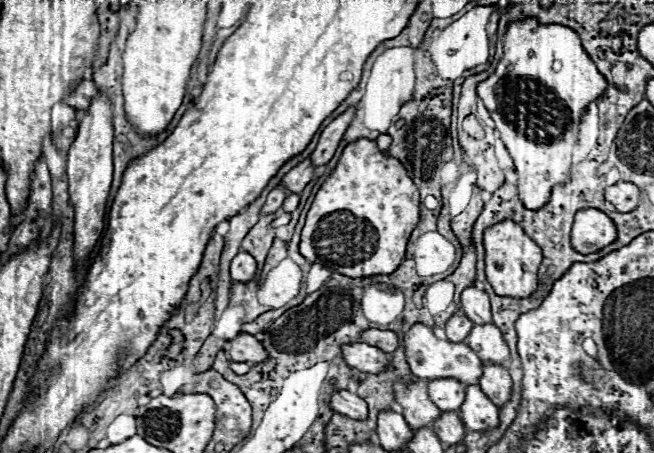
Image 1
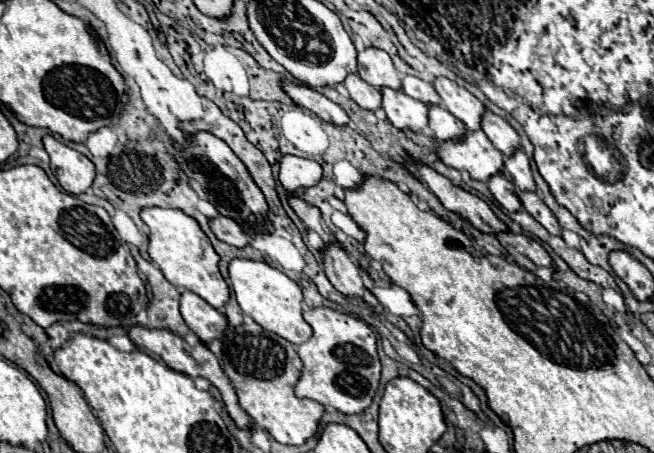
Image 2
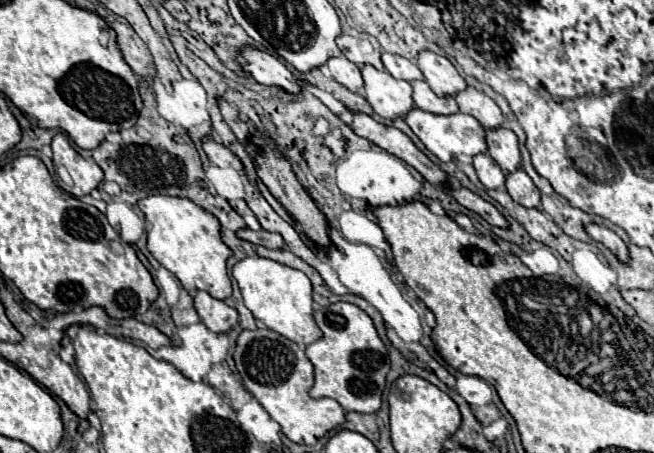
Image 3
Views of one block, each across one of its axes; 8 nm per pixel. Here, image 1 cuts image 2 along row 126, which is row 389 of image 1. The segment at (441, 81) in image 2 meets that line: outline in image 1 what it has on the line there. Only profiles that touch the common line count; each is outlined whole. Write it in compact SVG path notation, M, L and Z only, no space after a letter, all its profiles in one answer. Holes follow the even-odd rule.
M478 386L466 388L466 400L460 406L460 418L468 430L484 432L488 428L498 428L498 406L494 406Z

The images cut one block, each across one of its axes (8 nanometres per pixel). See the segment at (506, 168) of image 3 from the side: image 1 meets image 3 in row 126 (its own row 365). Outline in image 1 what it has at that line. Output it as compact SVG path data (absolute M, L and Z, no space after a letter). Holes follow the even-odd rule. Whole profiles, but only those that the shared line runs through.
M494 324L474 326L470 336L466 338L466 344L478 354L482 362L498 362L500 366L504 366L510 360L508 346Z

